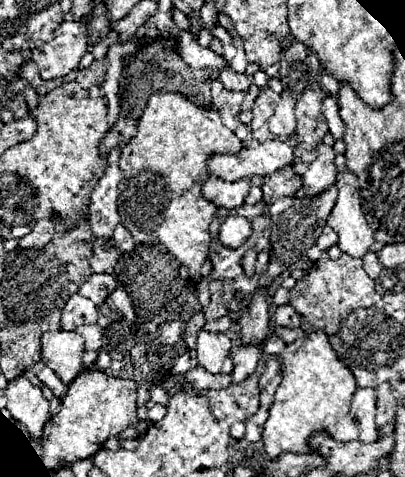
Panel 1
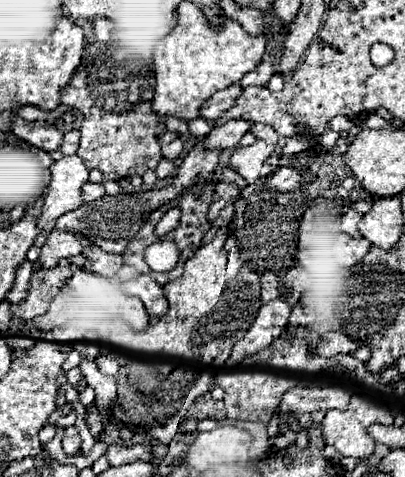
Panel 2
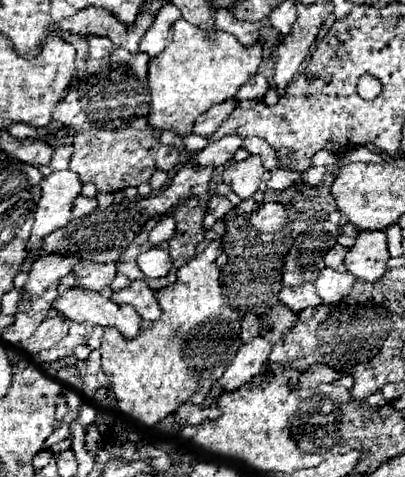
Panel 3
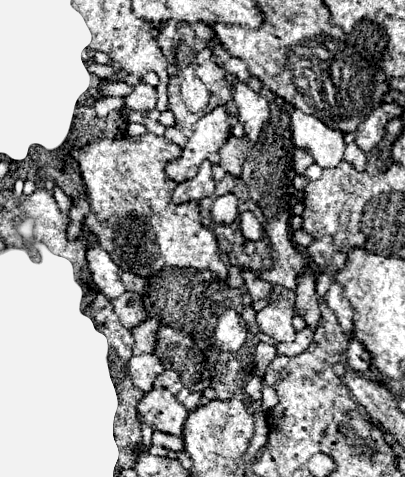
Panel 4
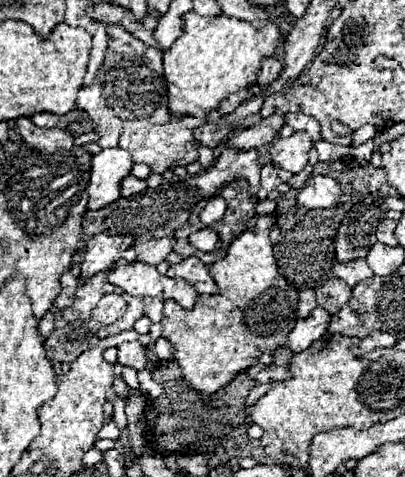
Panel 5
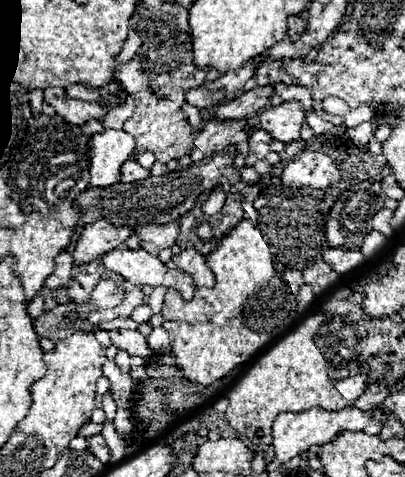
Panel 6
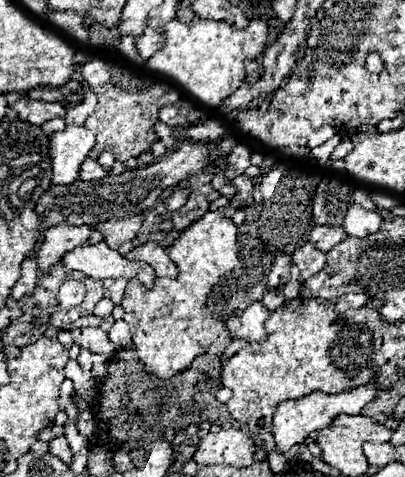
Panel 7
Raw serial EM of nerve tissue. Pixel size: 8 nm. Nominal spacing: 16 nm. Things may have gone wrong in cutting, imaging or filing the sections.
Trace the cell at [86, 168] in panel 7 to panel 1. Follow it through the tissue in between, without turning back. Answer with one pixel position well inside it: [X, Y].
[329, 237]

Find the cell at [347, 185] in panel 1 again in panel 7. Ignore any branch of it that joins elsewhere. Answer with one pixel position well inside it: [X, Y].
[69, 149]

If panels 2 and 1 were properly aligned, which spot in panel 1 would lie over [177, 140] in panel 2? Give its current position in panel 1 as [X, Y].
[285, 324]

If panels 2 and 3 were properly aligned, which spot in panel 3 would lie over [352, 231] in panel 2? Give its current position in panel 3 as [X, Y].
[337, 265]

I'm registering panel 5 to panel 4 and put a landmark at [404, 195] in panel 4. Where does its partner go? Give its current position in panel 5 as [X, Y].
[102, 85]

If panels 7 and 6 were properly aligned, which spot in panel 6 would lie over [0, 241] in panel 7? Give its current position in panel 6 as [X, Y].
[35, 234]

